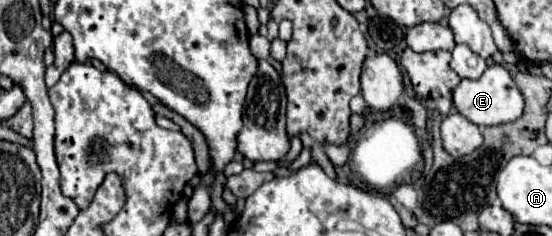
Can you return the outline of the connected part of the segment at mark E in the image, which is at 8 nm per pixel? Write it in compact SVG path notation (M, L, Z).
M492 65L484 71L480 79L460 81L460 85L454 89L454 105L460 115L464 115L466 119L470 119L480 127L486 127L486 125L512 123L514 119L520 119L524 111L524 97L516 87L512 75L502 65Z

